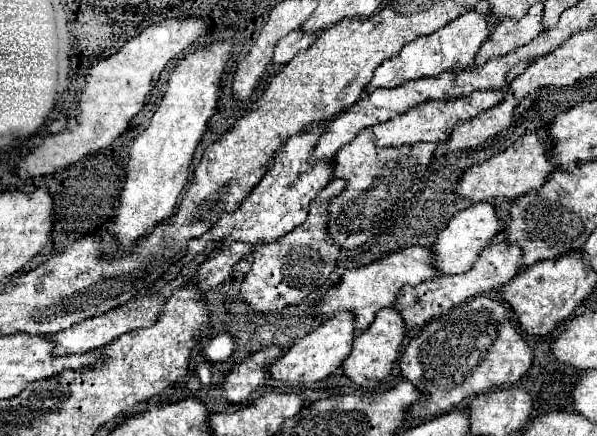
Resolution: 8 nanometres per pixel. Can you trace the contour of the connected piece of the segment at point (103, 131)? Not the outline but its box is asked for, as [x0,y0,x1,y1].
[17,17,207,177]

